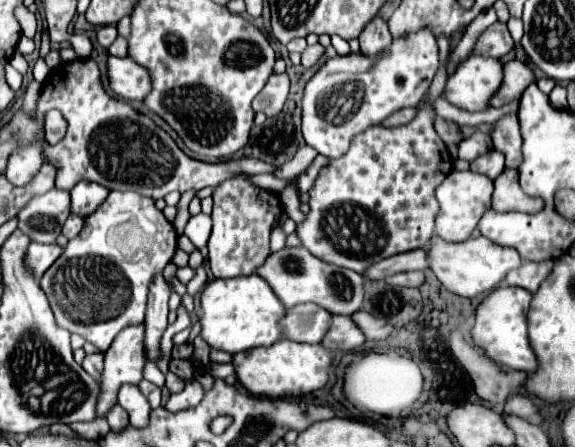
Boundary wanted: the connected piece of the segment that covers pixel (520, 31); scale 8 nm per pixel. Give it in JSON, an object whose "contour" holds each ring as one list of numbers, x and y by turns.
{"contour":[[510,17,510,19,507,22,507,27,515,43,516,44,520,43,524,35,524,27,522,19]]}

